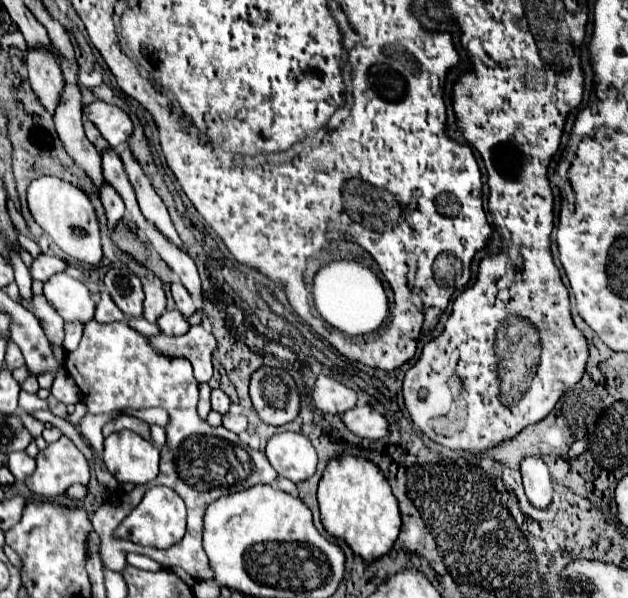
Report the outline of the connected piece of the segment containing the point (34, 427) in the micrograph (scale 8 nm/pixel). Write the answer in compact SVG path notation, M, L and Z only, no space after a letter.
M18 412L18 416L20 416L20 420L22 420L22 424L26 426L26 430L36 438L36 436L40 436L42 434L42 430L44 430L44 424L42 422L38 422L38 420L34 420L30 414L26 414L26 412Z

